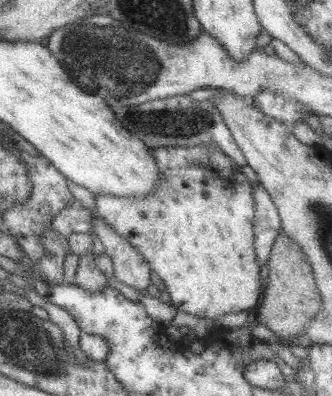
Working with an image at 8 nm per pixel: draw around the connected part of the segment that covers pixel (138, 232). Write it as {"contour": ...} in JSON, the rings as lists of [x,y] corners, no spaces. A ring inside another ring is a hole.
{"contour":[[[210,145],[157,147],[151,148],[150,154],[158,168],[160,181],[156,188],[142,199],[94,195],[96,215],[142,255],[149,270],[161,278],[176,309],[213,321],[223,314],[248,311],[258,305],[262,292],[253,247],[253,190],[240,167]]]}

